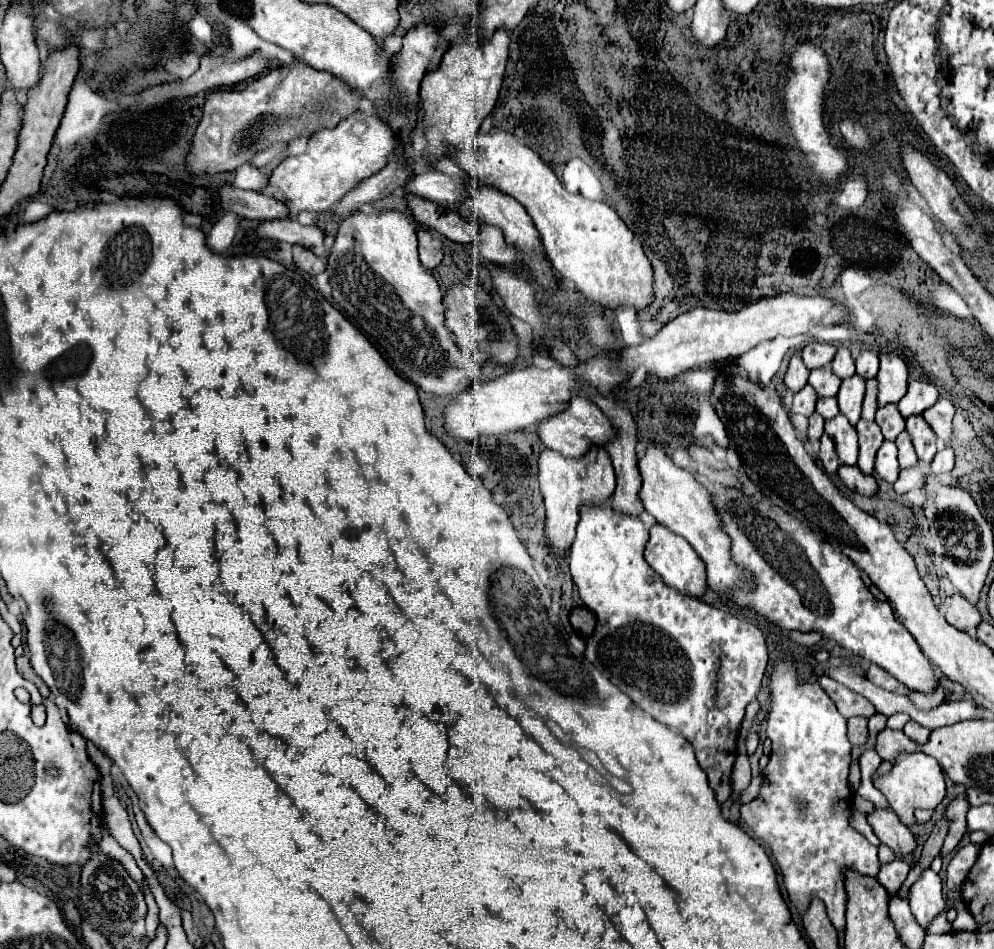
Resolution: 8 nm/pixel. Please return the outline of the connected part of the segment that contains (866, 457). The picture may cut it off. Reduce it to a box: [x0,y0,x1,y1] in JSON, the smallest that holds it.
[858,419,884,475]

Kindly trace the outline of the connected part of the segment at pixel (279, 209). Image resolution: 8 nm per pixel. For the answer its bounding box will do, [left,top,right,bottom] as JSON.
[220,185,288,221]

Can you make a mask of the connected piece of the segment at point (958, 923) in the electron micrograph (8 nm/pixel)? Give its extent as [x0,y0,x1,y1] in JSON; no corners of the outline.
[952,901,978,931]

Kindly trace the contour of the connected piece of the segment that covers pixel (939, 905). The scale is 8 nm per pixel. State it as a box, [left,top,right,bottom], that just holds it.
[908,869,946,927]

